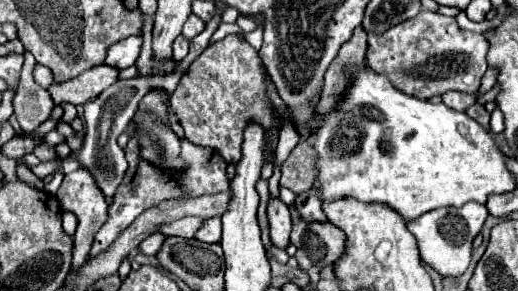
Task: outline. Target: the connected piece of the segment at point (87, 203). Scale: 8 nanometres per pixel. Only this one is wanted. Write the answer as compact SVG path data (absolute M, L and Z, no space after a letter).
M79 168L71 174L65 174L63 178L63 184L57 192L57 198L61 202L61 208L63 210L71 210L75 212L77 220L79 220L79 226L77 226L77 232L73 236L75 240L75 246L73 246L73 270L81 266L81 262L85 262L85 258L89 256L89 250L91 250L91 244L95 240L95 234L99 230L99 226L107 220L107 202L105 202L105 194L101 192L101 188L95 184L95 178L91 176L91 172L87 168Z

